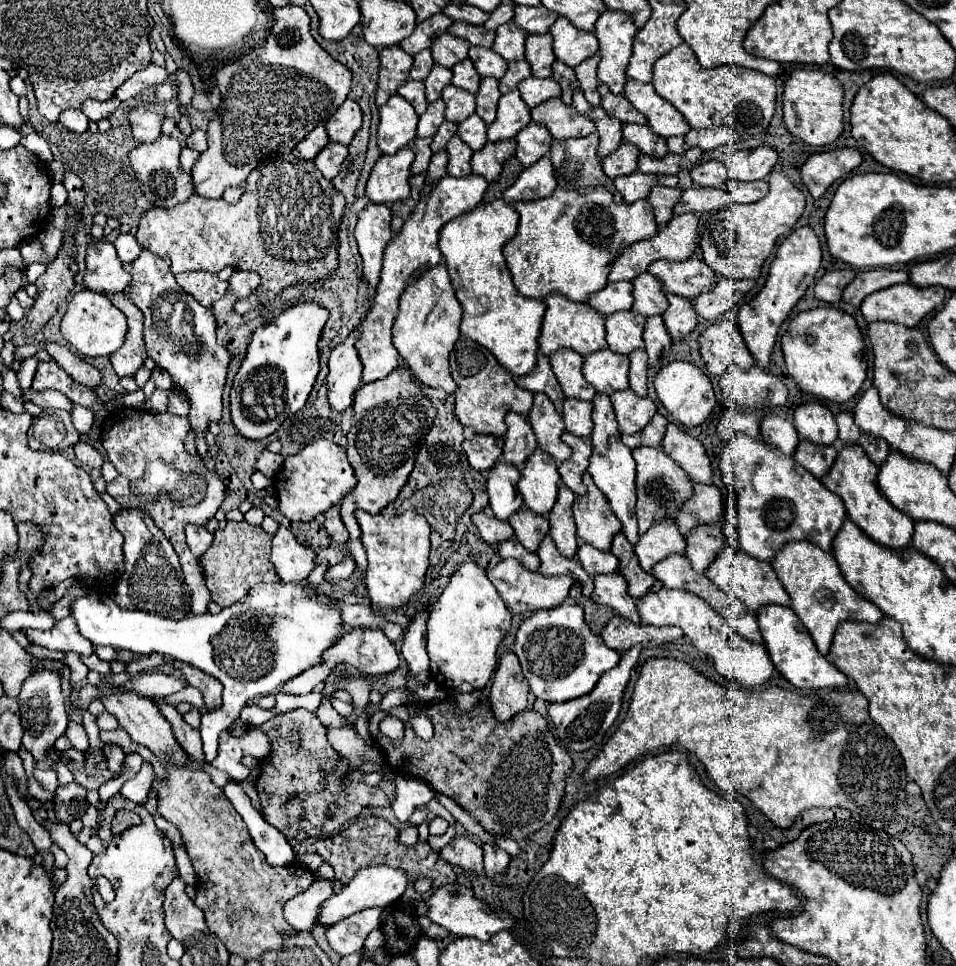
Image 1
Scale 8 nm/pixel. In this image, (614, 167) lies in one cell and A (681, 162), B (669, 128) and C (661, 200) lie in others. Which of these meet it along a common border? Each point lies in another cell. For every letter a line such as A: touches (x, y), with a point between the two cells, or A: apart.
A: touches (637, 162)
B: apart
C: apart

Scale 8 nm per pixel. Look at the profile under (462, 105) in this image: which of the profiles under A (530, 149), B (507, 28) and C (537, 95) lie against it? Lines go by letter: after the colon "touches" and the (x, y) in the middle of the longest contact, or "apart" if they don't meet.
A: apart
B: apart
C: apart

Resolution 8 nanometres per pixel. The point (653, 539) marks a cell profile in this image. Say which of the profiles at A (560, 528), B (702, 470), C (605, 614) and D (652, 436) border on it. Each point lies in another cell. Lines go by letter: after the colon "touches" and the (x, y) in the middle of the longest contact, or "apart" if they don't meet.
A: apart
B: apart
C: apart
D: apart

